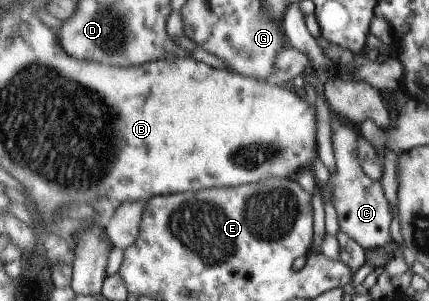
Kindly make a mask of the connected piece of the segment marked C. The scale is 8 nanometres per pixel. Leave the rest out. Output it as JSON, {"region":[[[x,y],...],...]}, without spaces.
{"region":[[[347,125],[339,126],[337,131],[333,132],[332,142],[337,168],[329,177],[326,186],[330,190],[332,204],[339,217],[340,229],[367,252],[371,252],[394,243],[391,235],[393,209],[385,197],[381,183],[365,174],[357,152],[358,137]]]}

